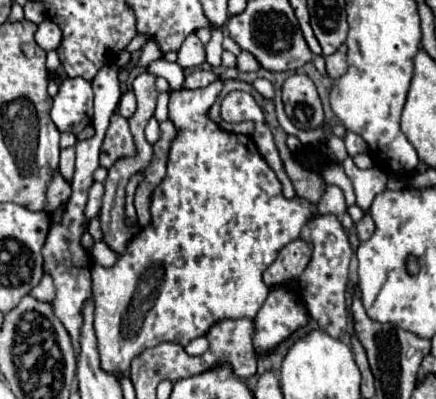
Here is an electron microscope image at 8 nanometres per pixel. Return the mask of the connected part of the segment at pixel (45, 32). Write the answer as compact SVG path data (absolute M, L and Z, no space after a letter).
M45 19L45 21L41 21L41 23L37 25L35 41L37 41L37 45L39 45L41 49L45 49L45 51L57 49L57 47L59 47L59 41L61 41L61 29L59 29L53 21Z

